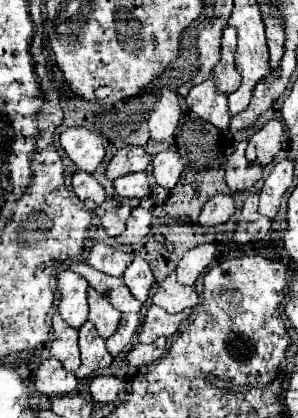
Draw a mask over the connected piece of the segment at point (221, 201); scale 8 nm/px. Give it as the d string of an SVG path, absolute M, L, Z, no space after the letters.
M215 195L211 197L205 207L201 209L199 215L199 225L221 225L227 223L231 219L231 215L235 213L235 203L229 195Z

